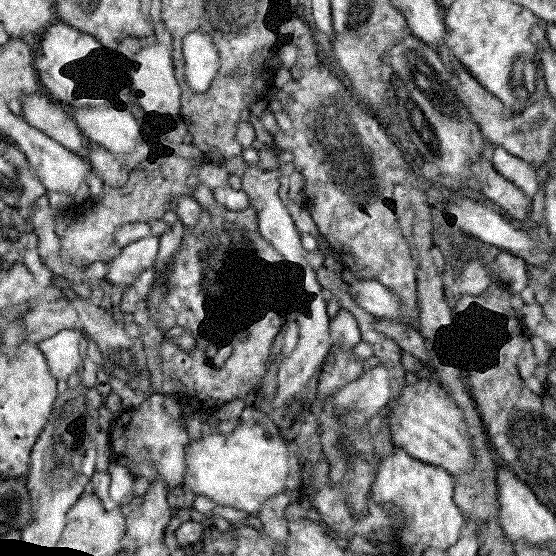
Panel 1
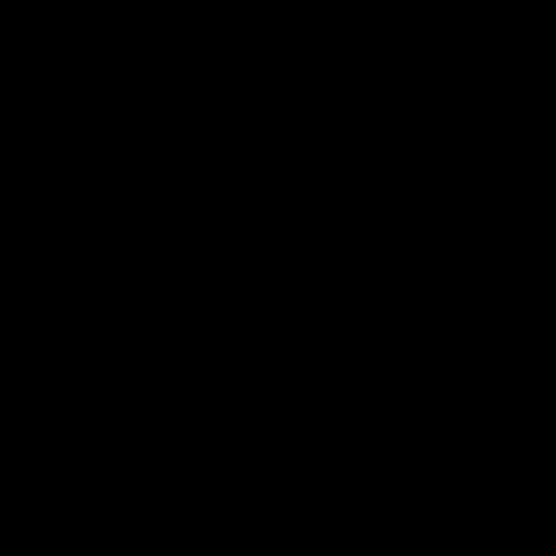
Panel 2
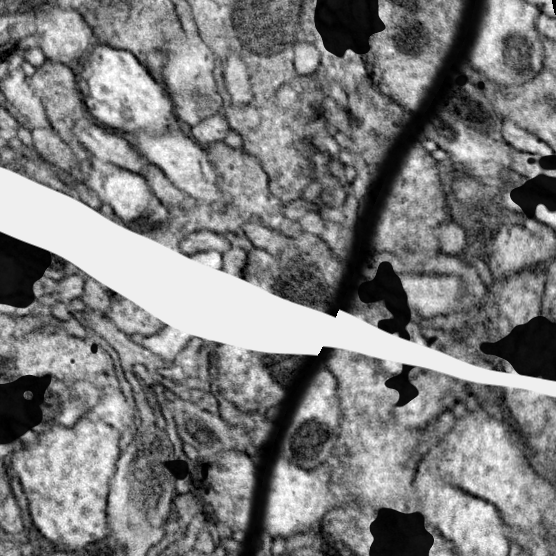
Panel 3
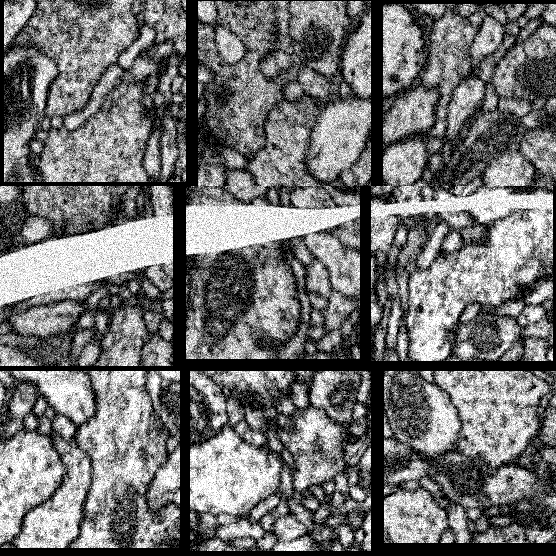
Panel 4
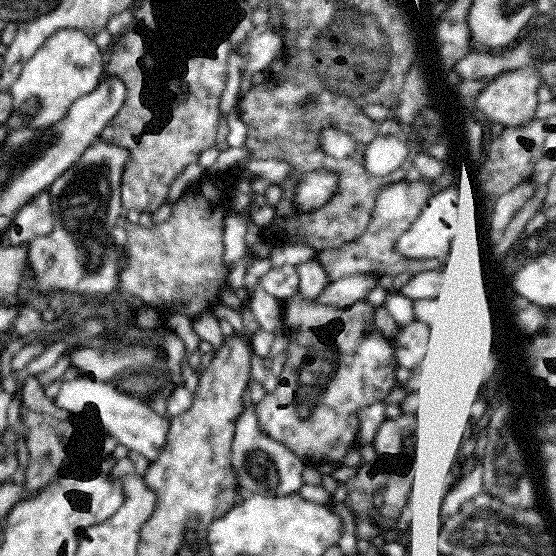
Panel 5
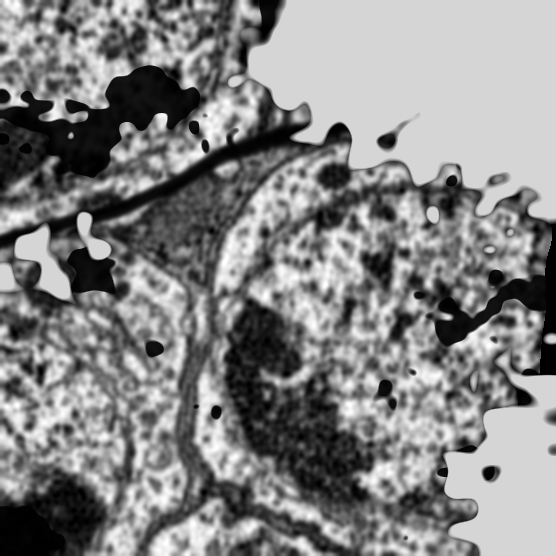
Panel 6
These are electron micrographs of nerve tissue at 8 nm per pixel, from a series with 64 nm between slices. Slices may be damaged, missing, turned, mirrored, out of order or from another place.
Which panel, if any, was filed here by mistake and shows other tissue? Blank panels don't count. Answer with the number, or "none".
6

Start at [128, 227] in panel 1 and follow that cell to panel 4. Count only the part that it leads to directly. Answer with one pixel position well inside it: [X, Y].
[318, 199]

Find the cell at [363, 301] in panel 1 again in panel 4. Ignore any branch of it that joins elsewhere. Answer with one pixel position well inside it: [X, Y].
[44, 320]

